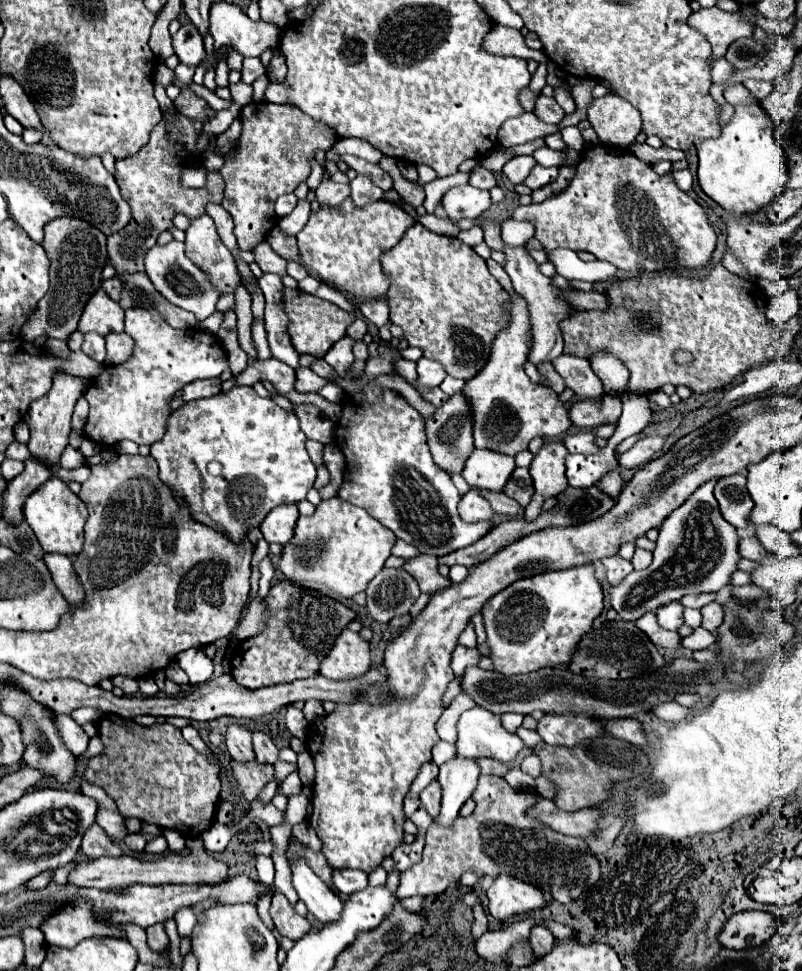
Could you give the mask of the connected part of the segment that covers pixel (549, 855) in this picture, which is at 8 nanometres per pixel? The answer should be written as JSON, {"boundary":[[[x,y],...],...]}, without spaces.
{"boundary":[[[480,776],[472,792],[472,800],[476,802],[472,816],[460,818],[452,828],[436,828],[436,824],[428,828],[422,860],[402,872],[402,882],[396,892],[398,898],[442,894],[448,886],[456,884],[466,870],[476,870],[478,876],[492,878],[500,872],[508,872],[548,892],[562,904],[572,902],[584,888],[590,888],[598,880],[600,864],[582,838],[538,830],[544,826],[526,814],[536,802],[536,796],[536,792],[520,794],[500,776]]]}

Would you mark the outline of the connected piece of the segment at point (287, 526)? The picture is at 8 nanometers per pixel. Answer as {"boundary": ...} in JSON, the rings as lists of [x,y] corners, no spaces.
{"boundary":[[[282,504],[264,518],[264,524],[260,524],[260,532],[266,538],[266,542],[286,544],[292,538],[292,528],[296,520],[298,520],[296,504]]]}

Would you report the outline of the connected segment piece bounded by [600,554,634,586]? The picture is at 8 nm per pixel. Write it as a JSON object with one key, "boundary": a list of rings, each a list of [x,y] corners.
{"boundary":[[[620,554],[612,556],[612,558],[602,558],[600,560],[606,568],[606,580],[610,582],[610,586],[618,586],[634,568],[628,560],[624,560]]]}

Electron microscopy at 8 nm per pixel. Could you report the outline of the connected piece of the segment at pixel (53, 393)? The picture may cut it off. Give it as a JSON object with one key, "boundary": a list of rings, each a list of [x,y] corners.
{"boundary":[[[56,372],[54,378],[52,378],[50,392],[46,392],[38,400],[32,400],[30,410],[28,410],[28,418],[24,418],[26,424],[30,426],[30,442],[28,442],[28,448],[30,448],[32,456],[36,456],[36,458],[40,458],[40,460],[44,460],[46,464],[52,464],[52,466],[58,464],[60,454],[68,446],[72,408],[74,408],[76,400],[86,392],[88,384],[90,382],[86,378],[76,378],[76,376],[66,374],[66,372]]]}

